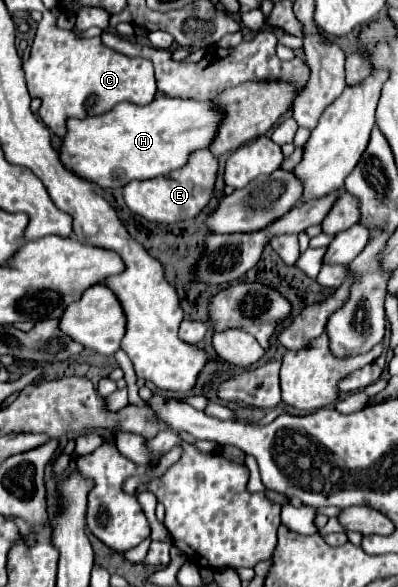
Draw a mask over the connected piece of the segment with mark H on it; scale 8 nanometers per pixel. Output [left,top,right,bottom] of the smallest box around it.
[59,95,221,189]

